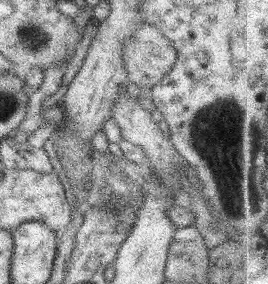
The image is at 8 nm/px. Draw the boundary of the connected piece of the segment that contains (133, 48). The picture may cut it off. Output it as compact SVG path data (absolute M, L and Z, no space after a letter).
M137 26L122 47L122 60L128 80L139 88L152 88L171 70L177 50L156 27Z

